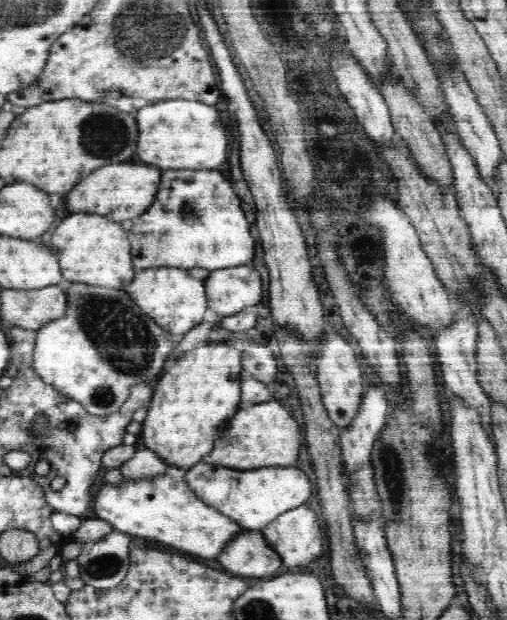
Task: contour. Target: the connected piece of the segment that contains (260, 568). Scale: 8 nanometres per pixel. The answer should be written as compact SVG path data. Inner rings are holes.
M260 530L245 531L248 533L236 537L222 553L218 559L220 565L242 577L270 577L278 573L282 567L280 554L272 549Z

